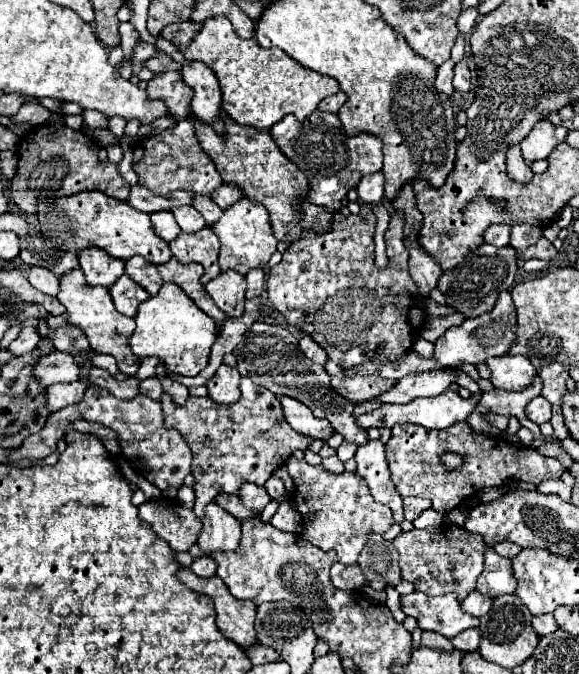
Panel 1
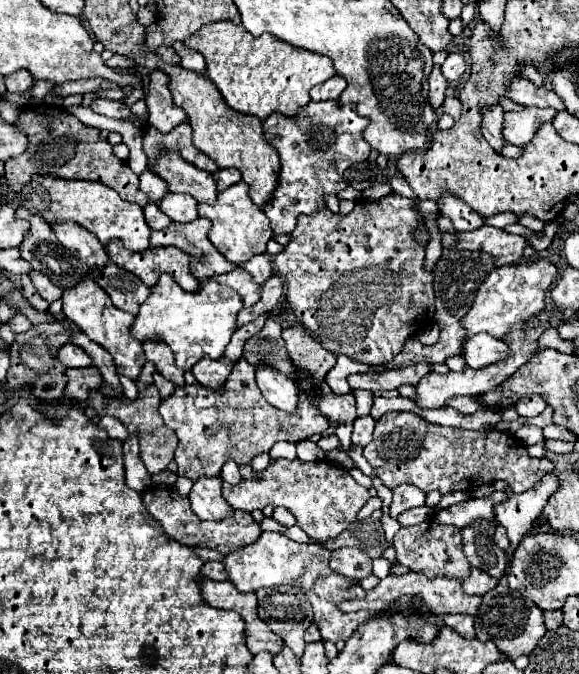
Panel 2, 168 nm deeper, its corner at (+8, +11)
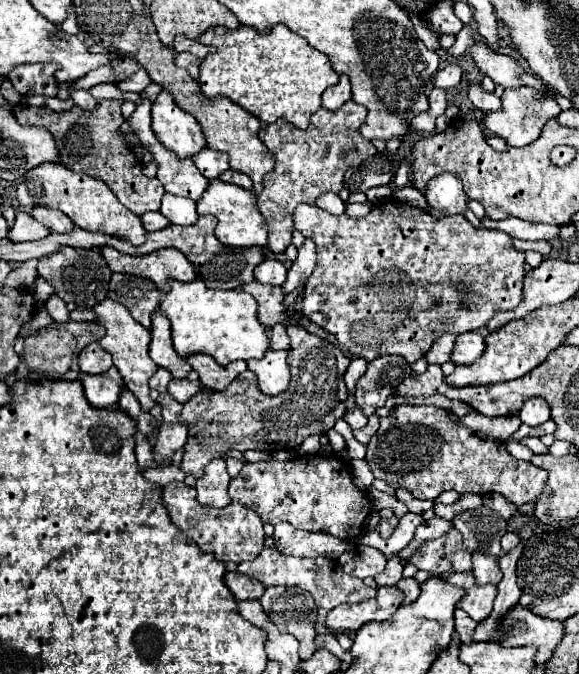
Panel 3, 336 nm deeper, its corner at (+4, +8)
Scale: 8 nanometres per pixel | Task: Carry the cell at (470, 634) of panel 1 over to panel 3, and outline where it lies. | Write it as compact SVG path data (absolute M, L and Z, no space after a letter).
M456 609L456 631L460 633L460 639L464 645L470 645L472 643L472 635L474 635L474 629L476 629L476 621L470 619L470 615L462 609Z

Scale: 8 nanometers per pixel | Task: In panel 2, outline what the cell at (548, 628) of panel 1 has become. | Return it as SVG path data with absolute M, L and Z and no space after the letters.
M546 610L544 612L544 624L550 630L562 626L562 610Z

